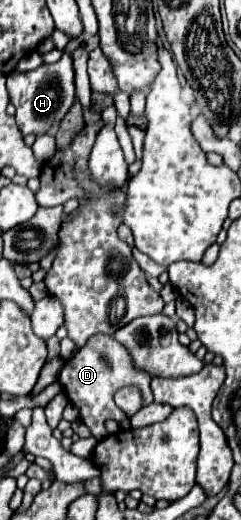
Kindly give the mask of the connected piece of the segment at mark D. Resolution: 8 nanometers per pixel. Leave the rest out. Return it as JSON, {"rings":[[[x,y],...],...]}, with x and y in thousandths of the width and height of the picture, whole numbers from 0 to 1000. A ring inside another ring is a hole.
{"rings":[[[452,644],[386,648],[386,656],[369,656],[369,663],[336,667],[270,698],[270,706],[253,713],[253,725],[245,725],[253,740],[270,744],[278,763],[295,767],[295,775],[336,794],[336,810],[378,825],[378,833],[386,833],[386,840],[402,848],[419,848],[419,844],[444,840],[444,825],[436,825],[436,810],[444,806],[477,806],[477,810],[519,806],[519,798],[485,787],[485,779],[469,771],[477,752],[502,748],[502,744],[519,744],[519,740],[560,740],[560,744],[585,748],[602,779],[618,779],[618,775],[635,775],[627,729],[635,729],[635,721],[568,710],[552,702],[552,690],[544,690],[535,675],[502,660],[485,660],[469,648],[452,648]],[[436,690],[452,698],[436,698]]]}

